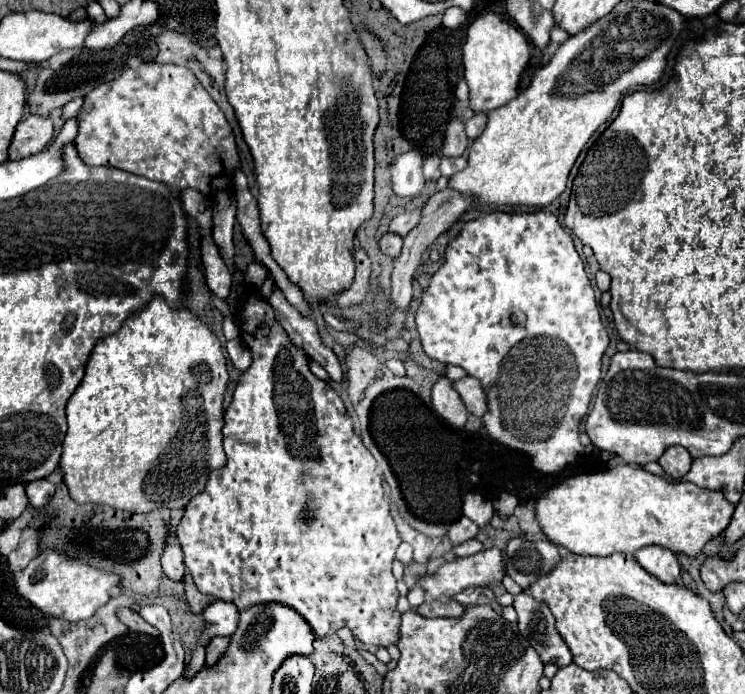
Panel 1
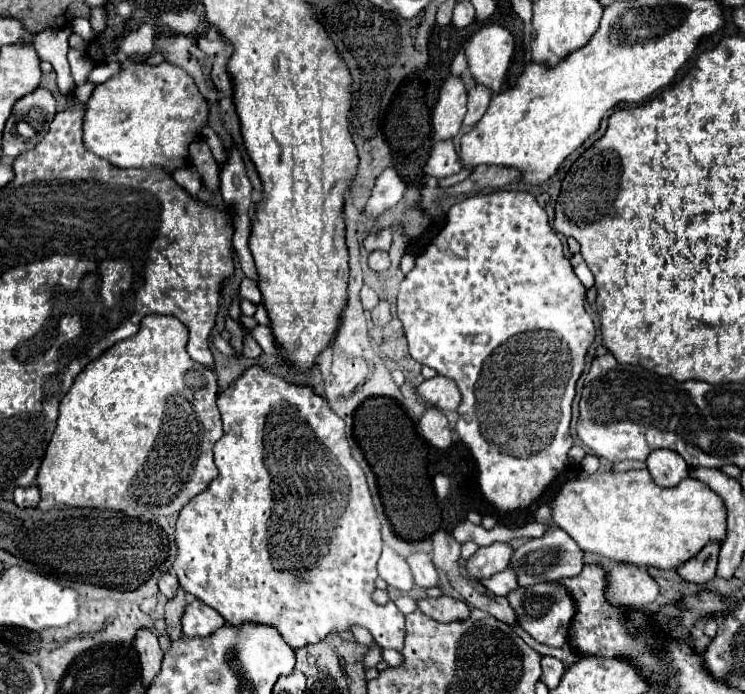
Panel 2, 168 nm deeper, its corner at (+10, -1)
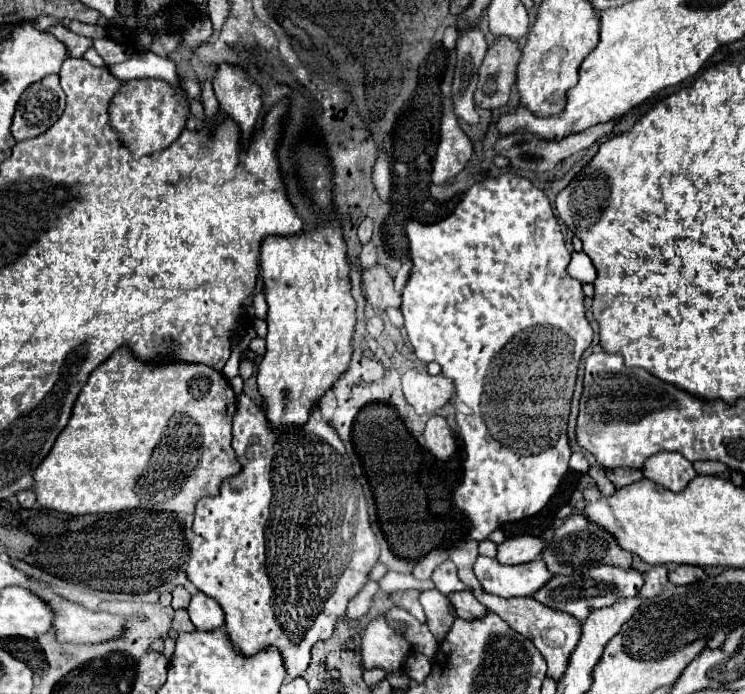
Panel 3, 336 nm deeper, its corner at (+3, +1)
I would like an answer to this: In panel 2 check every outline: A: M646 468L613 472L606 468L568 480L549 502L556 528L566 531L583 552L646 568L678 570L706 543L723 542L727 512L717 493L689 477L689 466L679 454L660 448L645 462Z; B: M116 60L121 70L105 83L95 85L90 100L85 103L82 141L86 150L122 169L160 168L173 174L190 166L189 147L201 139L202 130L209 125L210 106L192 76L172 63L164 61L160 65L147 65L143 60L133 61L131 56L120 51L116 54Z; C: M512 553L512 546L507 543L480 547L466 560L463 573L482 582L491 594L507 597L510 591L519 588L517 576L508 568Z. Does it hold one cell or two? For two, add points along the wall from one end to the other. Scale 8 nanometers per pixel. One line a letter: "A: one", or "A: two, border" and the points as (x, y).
A: two, border (646, 467), (650, 477), (661, 486), (673, 486), (680, 480), (688, 477)
B: one
C: two, border (507, 568), (493, 575), (480, 581)

